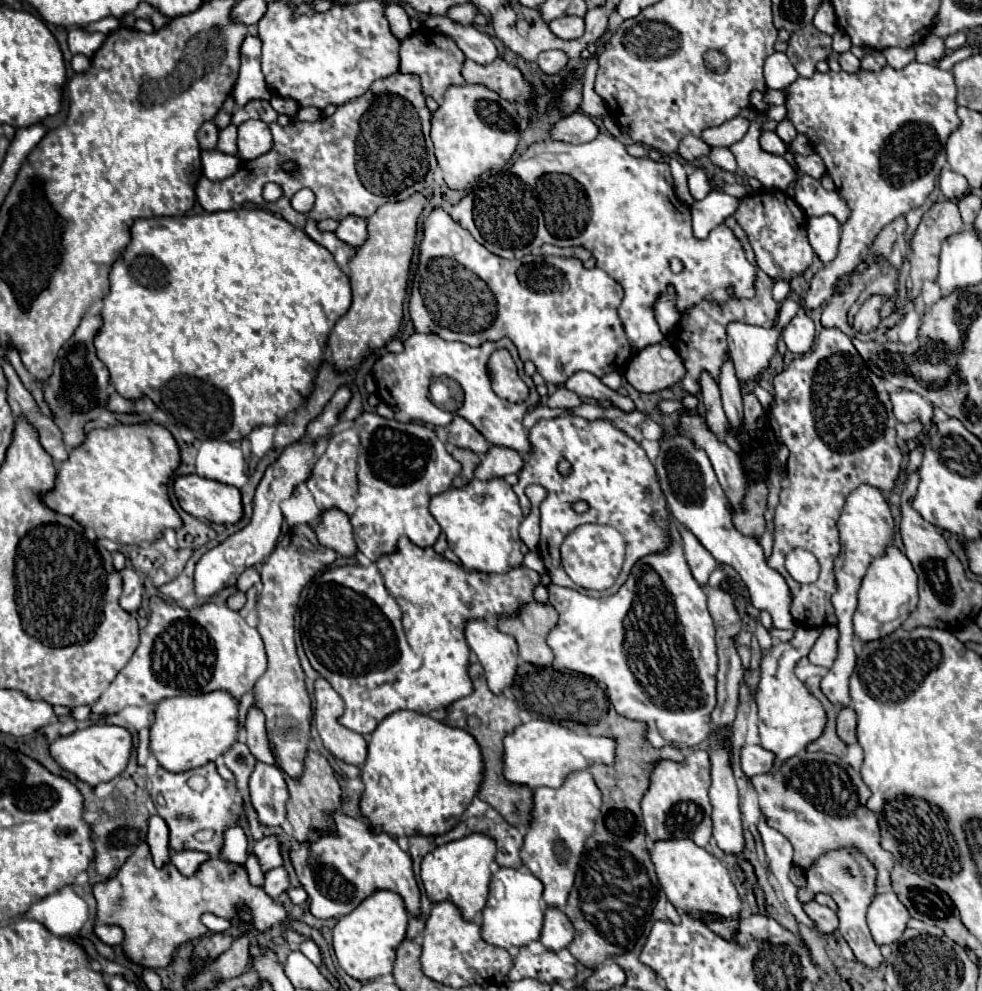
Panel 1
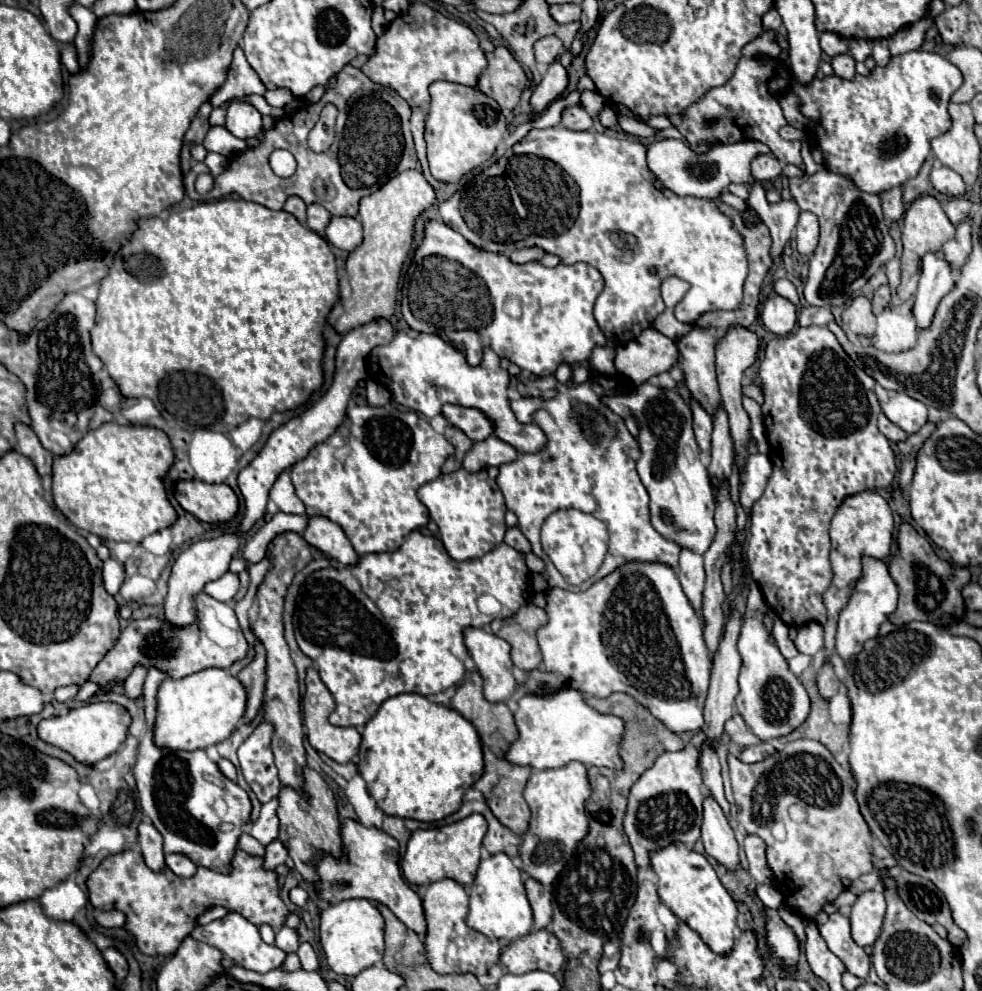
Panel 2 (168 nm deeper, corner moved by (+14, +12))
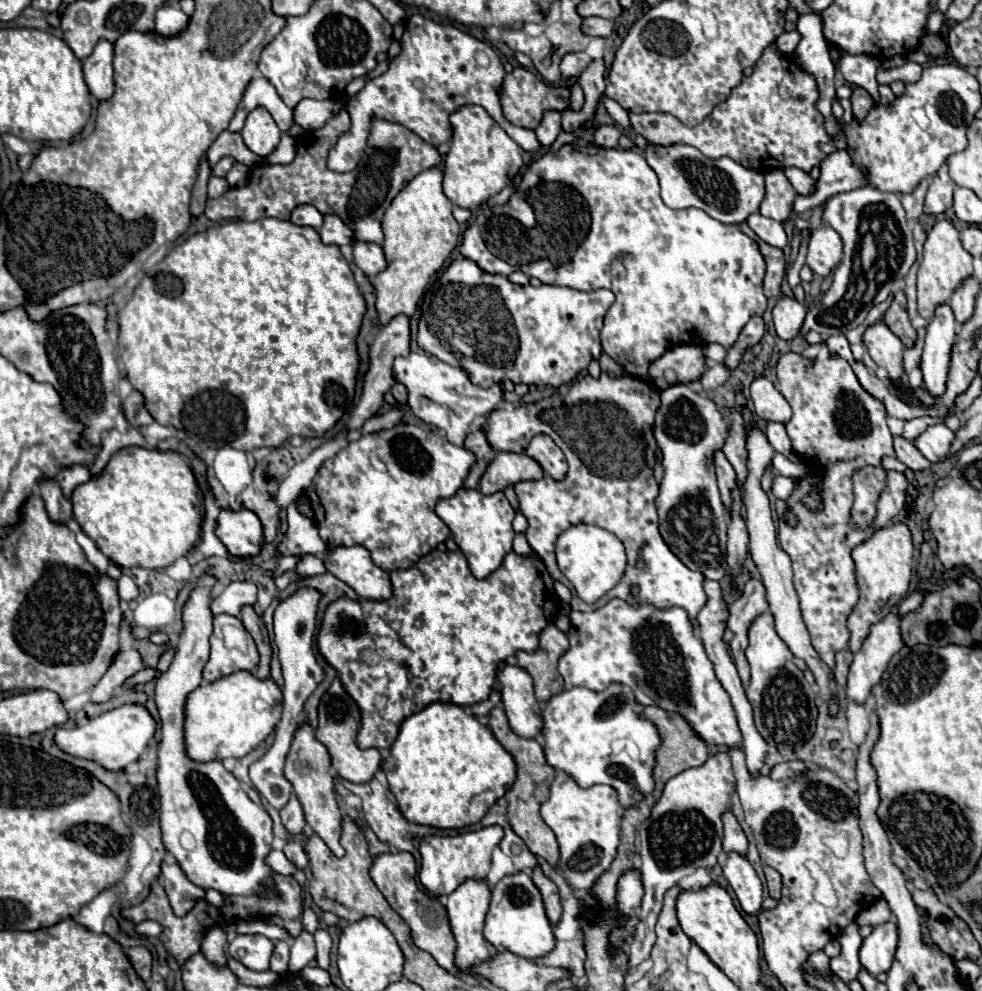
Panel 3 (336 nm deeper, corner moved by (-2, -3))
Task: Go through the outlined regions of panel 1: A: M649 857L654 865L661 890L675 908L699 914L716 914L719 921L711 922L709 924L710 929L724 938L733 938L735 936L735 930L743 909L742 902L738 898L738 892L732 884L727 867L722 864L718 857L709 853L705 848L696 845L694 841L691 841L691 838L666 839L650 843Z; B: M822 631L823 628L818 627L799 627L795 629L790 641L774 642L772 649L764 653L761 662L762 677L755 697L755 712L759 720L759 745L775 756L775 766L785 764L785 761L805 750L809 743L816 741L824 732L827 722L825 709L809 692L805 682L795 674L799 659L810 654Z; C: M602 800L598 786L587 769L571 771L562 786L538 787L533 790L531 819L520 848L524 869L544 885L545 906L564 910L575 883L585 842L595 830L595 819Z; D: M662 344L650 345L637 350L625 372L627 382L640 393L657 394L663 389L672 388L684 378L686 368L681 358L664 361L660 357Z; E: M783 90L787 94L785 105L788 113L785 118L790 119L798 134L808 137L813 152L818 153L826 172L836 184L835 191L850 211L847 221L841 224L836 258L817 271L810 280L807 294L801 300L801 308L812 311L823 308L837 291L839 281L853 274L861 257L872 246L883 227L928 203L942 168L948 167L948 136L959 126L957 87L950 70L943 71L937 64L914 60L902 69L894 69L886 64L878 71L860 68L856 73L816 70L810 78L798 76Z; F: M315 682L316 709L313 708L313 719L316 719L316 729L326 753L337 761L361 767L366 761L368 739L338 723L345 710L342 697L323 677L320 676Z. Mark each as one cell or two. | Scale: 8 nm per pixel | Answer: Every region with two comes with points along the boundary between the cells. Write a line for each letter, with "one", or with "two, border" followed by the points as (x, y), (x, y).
A: one
B: one
C: one
D: one
E: one
F: one

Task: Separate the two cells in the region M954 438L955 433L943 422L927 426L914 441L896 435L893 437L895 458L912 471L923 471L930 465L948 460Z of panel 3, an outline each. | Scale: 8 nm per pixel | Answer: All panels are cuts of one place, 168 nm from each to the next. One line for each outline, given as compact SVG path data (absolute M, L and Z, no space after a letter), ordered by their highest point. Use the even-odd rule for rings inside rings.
M938 422L927 426L915 438L913 444L920 450L921 455L933 465L948 460L949 448L954 438L955 433L943 422Z
M894 436L893 446L896 451L895 458L904 463L908 469L923 471L931 465L931 462L925 459L925 456L921 455L920 450L916 448L913 441L907 440L904 436Z

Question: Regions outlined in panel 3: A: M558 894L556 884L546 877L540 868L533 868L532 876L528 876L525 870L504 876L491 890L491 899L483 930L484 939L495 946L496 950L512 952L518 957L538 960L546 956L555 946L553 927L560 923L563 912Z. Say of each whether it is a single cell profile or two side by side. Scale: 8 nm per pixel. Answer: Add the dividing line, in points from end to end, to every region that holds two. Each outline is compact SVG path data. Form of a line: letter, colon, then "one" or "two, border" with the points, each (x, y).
A: two, border (531, 876), (531, 881), (540, 894), (545, 916), (553, 926)

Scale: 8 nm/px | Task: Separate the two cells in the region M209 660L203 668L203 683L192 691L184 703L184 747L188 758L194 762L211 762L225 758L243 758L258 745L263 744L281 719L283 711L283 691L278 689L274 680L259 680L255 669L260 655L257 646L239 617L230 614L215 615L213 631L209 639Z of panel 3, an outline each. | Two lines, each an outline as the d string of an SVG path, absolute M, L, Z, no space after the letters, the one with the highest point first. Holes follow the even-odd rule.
M230 614L215 615L209 643L209 660L206 662L202 671L203 681L205 683L220 680L220 678L230 676L234 672L246 671L255 673L255 669L257 669L259 664L260 655L252 636L244 628L239 617Z
M241 671L224 676L212 683L201 683L192 691L184 703L184 747L188 758L194 762L211 762L225 758L243 758L258 745L263 744L281 719L283 711L283 691L278 689L274 680L259 680L255 673Z

